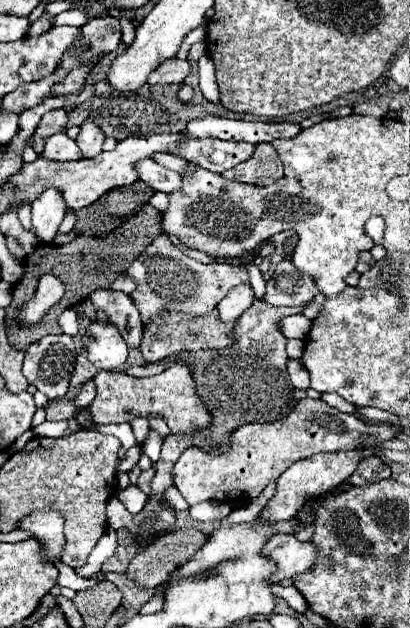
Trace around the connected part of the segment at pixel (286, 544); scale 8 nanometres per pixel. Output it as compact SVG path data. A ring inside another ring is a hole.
M276 534L264 546L264 554L268 554L278 564L278 570L272 576L272 582L278 584L284 578L292 578L312 568L318 556L318 546L310 540L300 542L294 534Z

